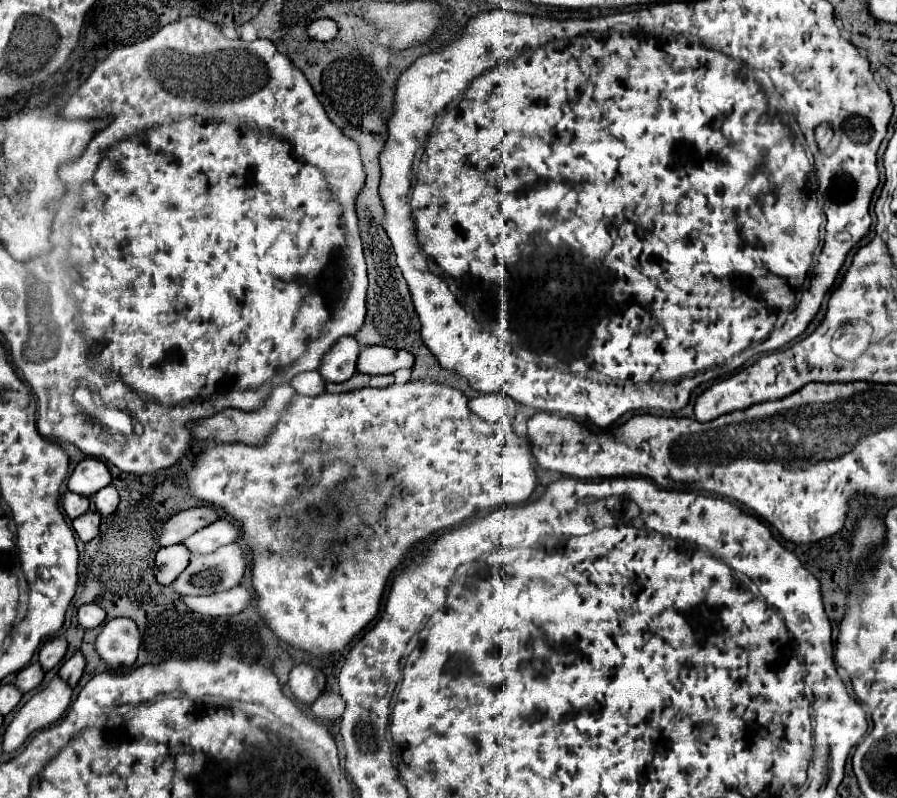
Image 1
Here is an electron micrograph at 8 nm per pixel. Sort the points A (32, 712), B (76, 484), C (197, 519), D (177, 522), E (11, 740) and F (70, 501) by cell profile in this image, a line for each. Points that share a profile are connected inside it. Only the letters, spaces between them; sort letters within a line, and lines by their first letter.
A E
B
C D
F

